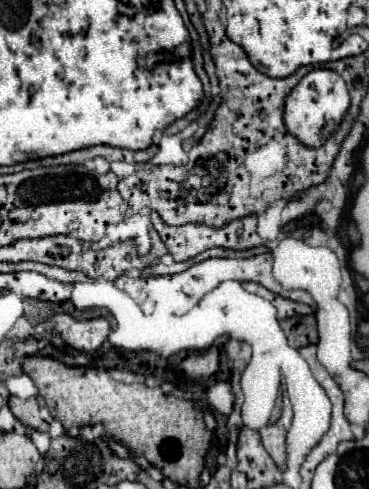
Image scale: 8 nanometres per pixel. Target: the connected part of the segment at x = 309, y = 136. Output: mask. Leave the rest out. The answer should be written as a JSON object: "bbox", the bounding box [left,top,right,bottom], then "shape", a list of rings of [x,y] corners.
{"bbox":[284,68,350,148],"shape":[[[316,68],[316,70],[310,70],[292,88],[290,96],[286,96],[286,102],[284,102],[284,124],[286,124],[286,130],[294,138],[298,138],[304,146],[318,148],[338,128],[338,124],[344,118],[348,106],[350,106],[350,96],[348,96],[348,88],[346,88],[346,82],[342,80],[342,76],[336,74],[334,70]]]}

